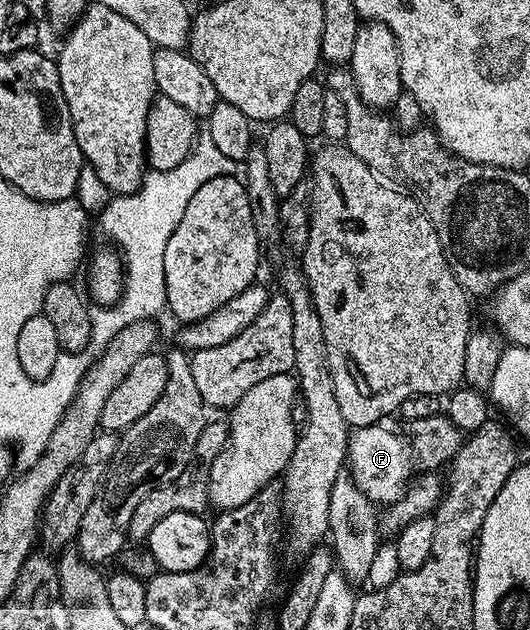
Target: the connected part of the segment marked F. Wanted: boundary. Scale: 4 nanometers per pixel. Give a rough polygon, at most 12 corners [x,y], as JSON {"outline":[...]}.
{"outline":[[378,423],[350,432],[347,473],[387,507],[415,462],[406,438]]}

